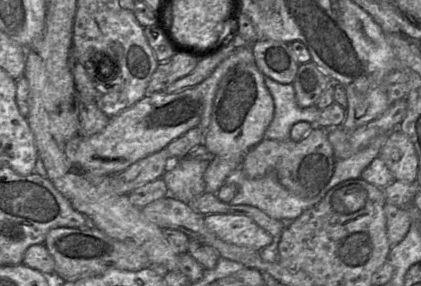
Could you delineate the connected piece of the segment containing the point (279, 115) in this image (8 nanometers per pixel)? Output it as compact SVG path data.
M267 76L264 82L274 102L274 116L265 131L265 139L291 140L290 130L299 121L306 121L316 126L319 109L315 105L300 107L296 102L292 84L278 83Z

